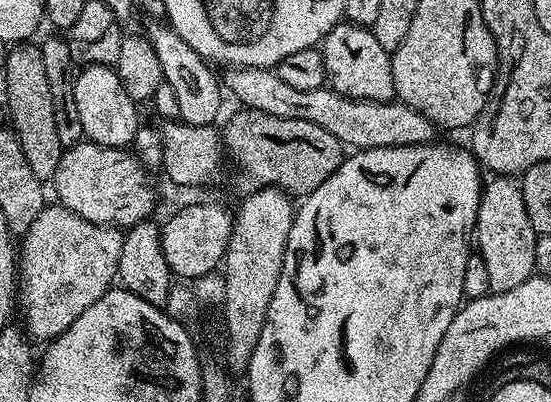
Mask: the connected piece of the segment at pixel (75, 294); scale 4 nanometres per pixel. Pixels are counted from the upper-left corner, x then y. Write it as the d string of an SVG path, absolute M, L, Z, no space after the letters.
M59 204L45 205L44 210L38 216L38 220L34 220L34 224L30 224L30 228L22 236L24 242L24 251L21 249L18 254L18 302L28 309L28 326L26 330L29 335L37 343L40 344L51 343L62 332L66 332L66 328L70 328L70 324L74 324L74 320L78 320L78 316L82 316L82 312L86 312L86 308L90 308L90 304L94 304L94 300L98 300L110 287L117 281L118 275L116 269L118 268L118 260L122 256L122 244L124 243L125 231L111 226L99 226L90 220L82 220L82 216L78 216L74 212L70 212L66 207Z

